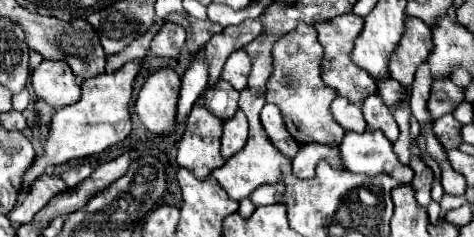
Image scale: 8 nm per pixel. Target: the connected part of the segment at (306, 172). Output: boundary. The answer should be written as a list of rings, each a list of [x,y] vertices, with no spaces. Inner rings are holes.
[[[304,144],[292,160],[292,170],[300,178],[312,178],[316,174],[316,164],[326,160],[332,168],[342,168],[342,156],[338,144]]]

